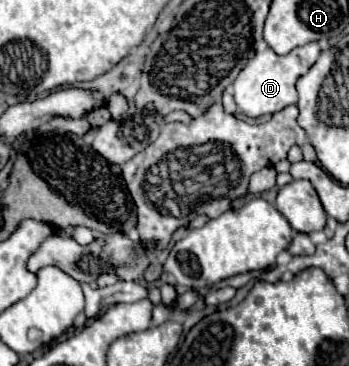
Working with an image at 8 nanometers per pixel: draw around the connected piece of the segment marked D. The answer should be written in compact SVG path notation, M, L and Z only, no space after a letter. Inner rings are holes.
M308 43L292 49L288 55L276 55L270 47L262 53L256 53L250 63L240 71L234 81L234 101L238 109L248 117L260 117L268 113L276 113L292 103L296 103L296 81L302 77L312 63L316 63L320 55L320 47L316 43Z

